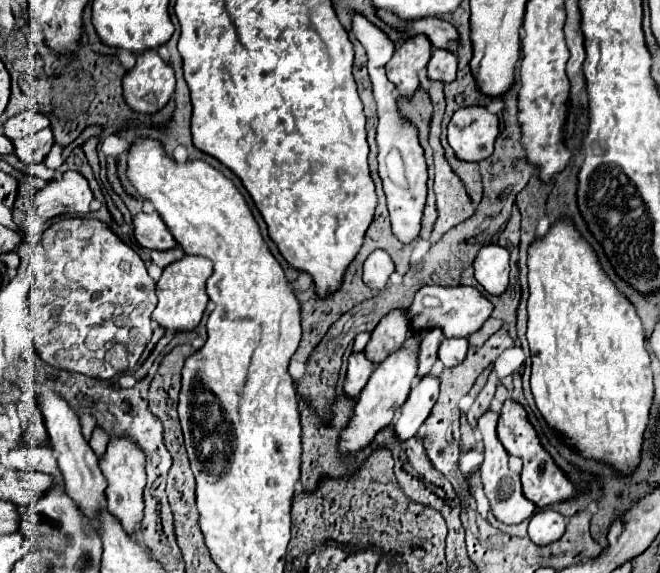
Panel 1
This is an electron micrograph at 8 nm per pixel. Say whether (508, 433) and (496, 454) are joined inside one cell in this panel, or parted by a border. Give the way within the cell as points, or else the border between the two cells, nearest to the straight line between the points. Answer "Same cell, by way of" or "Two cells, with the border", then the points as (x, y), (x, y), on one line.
Two cells, with the border (500, 412), (497, 426), (497, 436), (499, 437), (501, 444), (503, 444), (503, 446), (505, 447), (505, 450), (508, 450), (508, 453), (510, 455)

